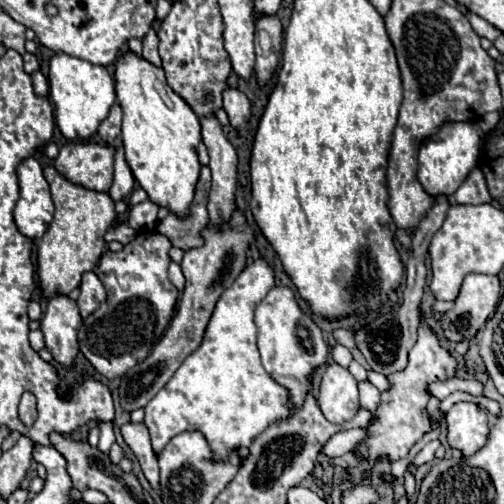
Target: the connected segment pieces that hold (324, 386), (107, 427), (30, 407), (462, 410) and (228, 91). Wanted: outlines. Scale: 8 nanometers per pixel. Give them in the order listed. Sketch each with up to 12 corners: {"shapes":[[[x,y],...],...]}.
{"shapes":[[[336,362],[322,374],[326,420],[352,420],[360,408],[354,376]],[[100,422],[98,448],[108,452],[114,438],[114,422]],[[22,394],[20,418],[24,426],[36,420],[36,396]],[[458,402],[446,414],[448,444],[462,456],[488,440],[488,414]],[[224,88],[222,108],[240,134],[248,130],[250,100],[238,88]]]}

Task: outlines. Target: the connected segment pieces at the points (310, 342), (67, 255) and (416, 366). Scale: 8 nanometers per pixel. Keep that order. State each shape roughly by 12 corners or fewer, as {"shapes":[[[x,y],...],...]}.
{"shapes":[[[288,286],[256,306],[266,372],[296,406],[328,360],[312,316]],[[44,168],[54,212],[38,244],[46,296],[94,270],[114,200]],[[420,318],[408,366],[388,376],[360,456],[370,472],[430,430],[428,384],[458,360]]]}

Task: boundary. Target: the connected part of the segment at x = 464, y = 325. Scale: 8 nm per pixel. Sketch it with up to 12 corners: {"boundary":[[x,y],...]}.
{"boundary":[[468,274],[454,308],[444,336],[470,340],[496,312],[498,276]]}

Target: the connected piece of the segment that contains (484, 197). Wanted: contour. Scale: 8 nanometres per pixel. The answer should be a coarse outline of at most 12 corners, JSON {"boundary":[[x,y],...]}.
{"boundary":[[474,168],[448,204],[484,204],[492,198]]}

